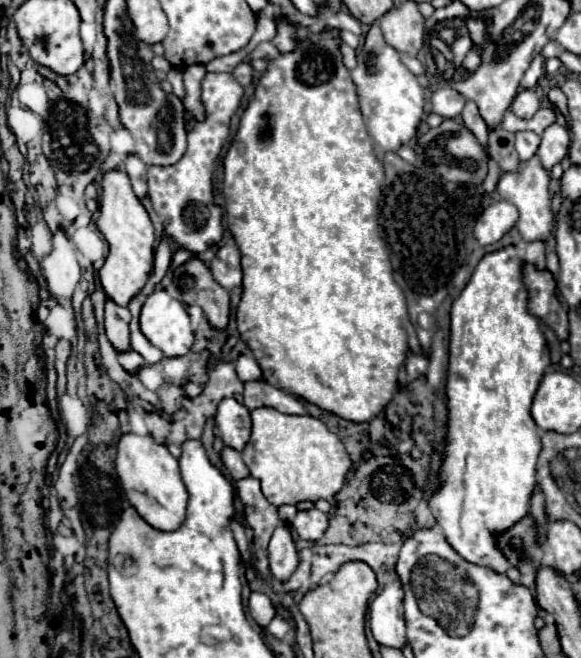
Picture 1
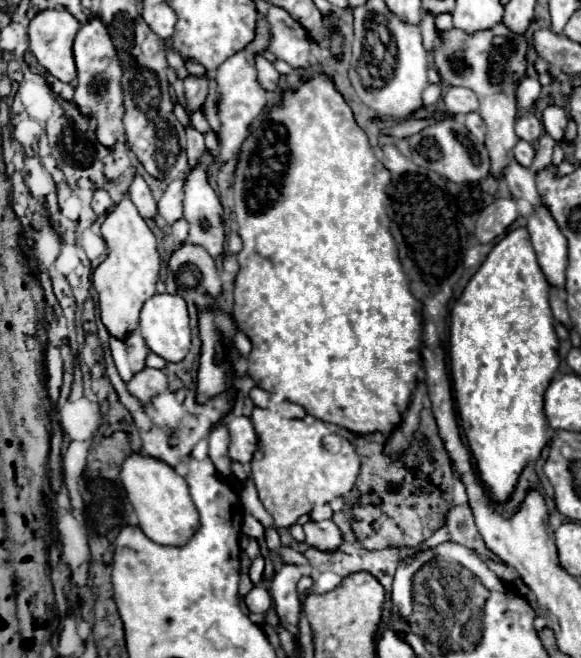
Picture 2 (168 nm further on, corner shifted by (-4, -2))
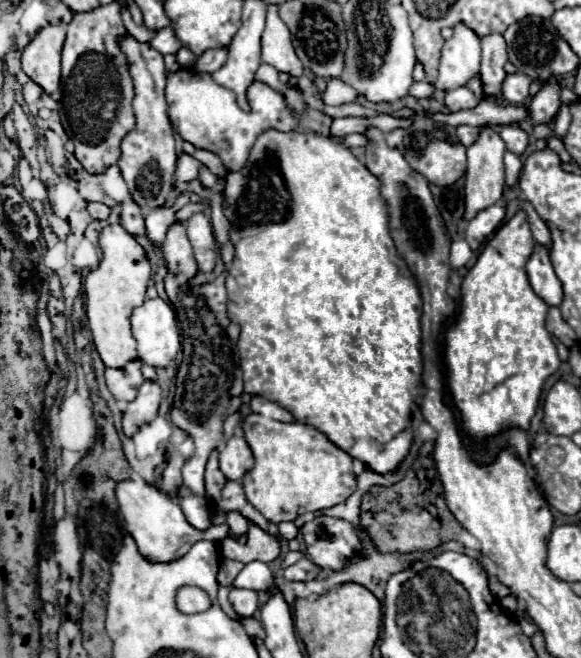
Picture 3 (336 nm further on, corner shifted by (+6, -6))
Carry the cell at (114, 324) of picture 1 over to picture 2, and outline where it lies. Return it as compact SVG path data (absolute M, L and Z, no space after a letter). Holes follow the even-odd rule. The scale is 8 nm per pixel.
M131 332L123 340L111 336L111 354L121 378L127 382L139 368L145 368L149 348L139 332Z

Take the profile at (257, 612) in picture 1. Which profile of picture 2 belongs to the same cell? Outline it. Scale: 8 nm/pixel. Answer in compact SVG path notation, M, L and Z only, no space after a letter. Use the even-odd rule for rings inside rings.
M255 586L255 588L245 596L245 604L247 604L249 612L267 614L269 608L273 606L273 600L271 600L271 594L269 594L263 586Z

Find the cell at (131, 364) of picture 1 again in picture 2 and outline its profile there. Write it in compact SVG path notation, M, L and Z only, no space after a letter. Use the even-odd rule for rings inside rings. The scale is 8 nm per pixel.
M143 368L127 382L129 392L139 398L143 404L149 404L151 398L167 390L167 376L155 368Z

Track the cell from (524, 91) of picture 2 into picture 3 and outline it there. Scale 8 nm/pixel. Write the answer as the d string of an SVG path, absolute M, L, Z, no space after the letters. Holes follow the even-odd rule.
M507 74L503 82L503 98L509 104L523 104L529 98L529 78L525 74Z

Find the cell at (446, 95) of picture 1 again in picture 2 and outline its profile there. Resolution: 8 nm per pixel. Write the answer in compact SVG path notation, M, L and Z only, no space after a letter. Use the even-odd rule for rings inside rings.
M459 86L447 88L443 102L445 102L447 114L451 114L451 116L469 114L469 112L475 112L479 108L475 92L471 92L469 88L459 88Z

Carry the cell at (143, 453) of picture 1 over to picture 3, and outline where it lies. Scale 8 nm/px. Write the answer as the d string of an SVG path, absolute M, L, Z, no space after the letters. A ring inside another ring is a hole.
M125 480L117 484L117 502L127 526L127 532L133 536L141 556L149 562L173 562L179 560L189 552L189 548L197 540L209 540L209 542L221 542L227 538L227 524L211 526L205 532L195 530L183 516L181 506L167 494L159 492L155 486L149 486L145 482L133 482Z

